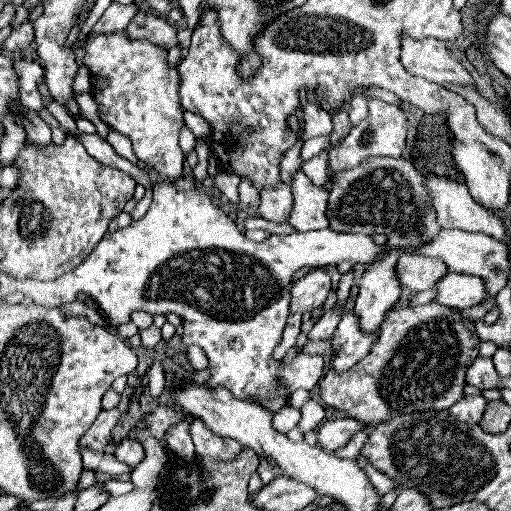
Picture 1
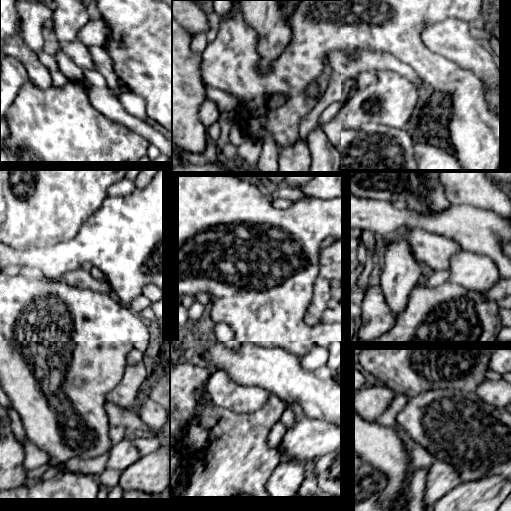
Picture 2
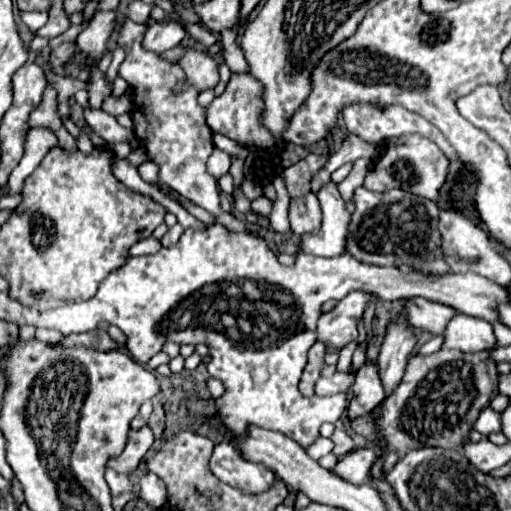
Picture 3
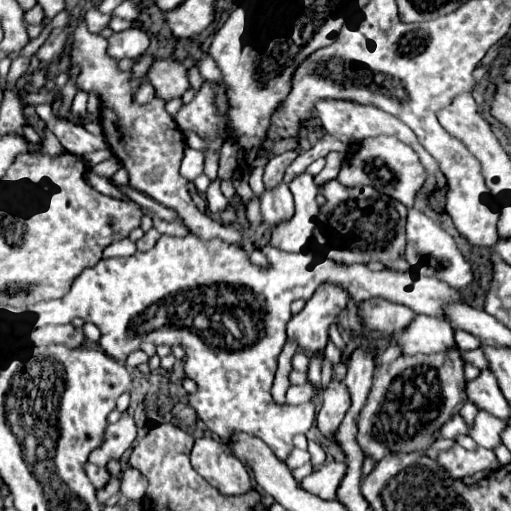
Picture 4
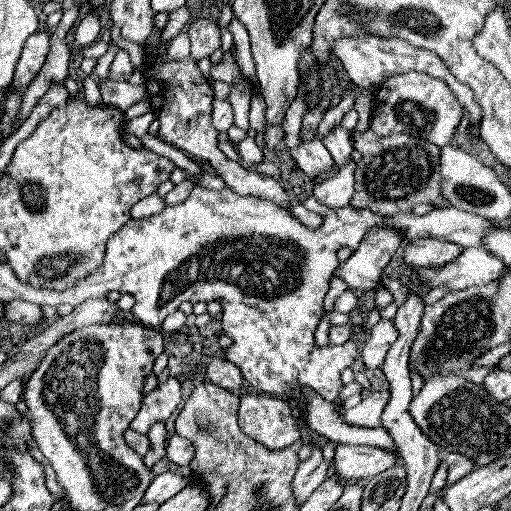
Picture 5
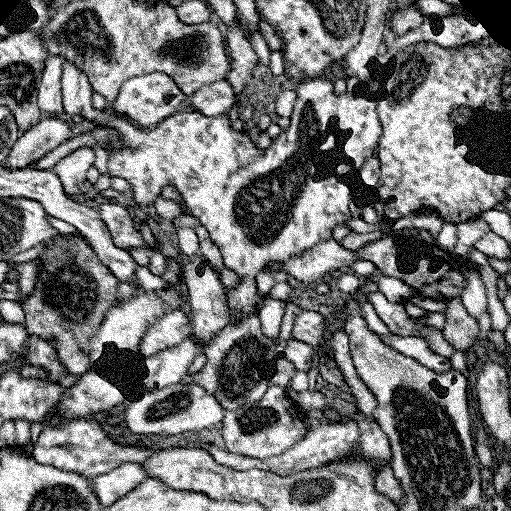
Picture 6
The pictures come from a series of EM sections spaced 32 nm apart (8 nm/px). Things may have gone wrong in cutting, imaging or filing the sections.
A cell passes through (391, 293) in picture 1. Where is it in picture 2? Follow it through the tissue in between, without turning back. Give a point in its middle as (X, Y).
(403, 269)

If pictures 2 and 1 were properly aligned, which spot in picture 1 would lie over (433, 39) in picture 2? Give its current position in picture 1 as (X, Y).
(414, 60)

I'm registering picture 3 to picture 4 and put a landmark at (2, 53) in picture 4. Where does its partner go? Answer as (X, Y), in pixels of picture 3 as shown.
(44, 39)

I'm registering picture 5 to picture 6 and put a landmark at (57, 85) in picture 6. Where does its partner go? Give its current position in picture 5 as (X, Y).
(316, 497)

